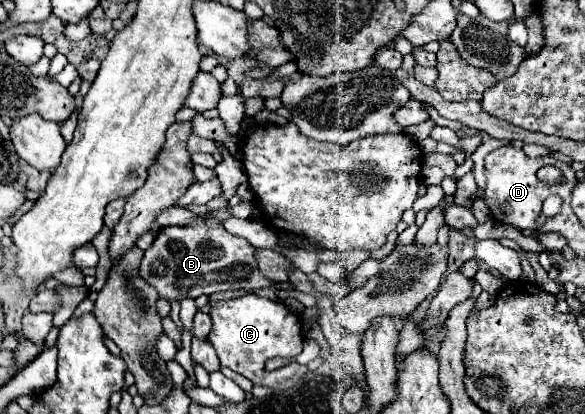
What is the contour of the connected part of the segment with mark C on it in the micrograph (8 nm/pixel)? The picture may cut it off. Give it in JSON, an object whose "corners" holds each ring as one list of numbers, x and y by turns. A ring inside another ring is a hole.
{"corners":[[244,294,232,300,210,302,210,318,212,330,208,334,208,342,214,346,220,364,246,376,256,386,262,386,262,369,268,358,294,358,302,352,304,336,300,318,282,302,274,302,258,294]]}

